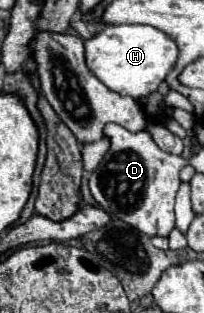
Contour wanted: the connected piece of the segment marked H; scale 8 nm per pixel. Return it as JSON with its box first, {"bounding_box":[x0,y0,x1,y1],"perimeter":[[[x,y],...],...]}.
{"bounding_box":[85,25,179,99],"perimeter":[[[107,25],[85,41],[89,69],[111,89],[133,99],[153,93],[175,67],[179,47],[173,37],[151,25]]]}

